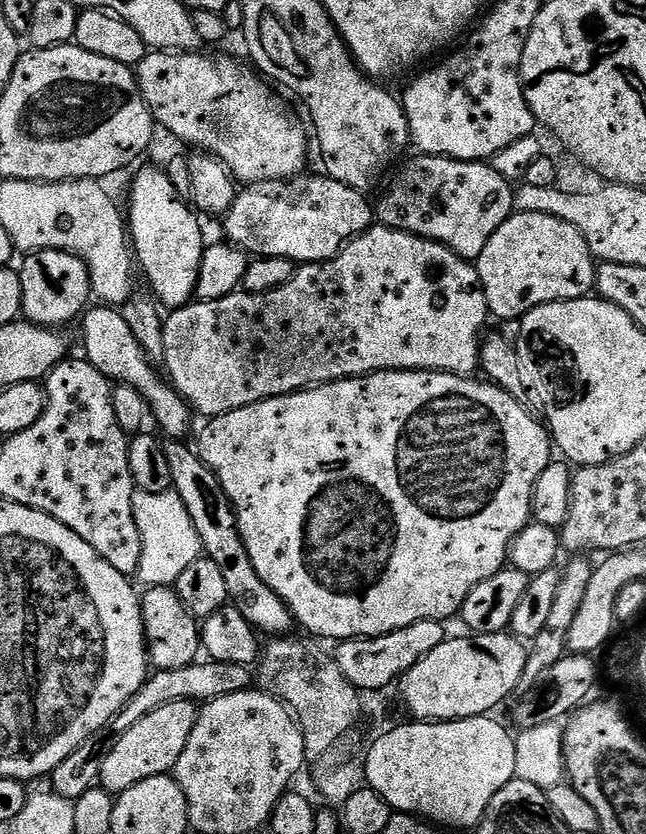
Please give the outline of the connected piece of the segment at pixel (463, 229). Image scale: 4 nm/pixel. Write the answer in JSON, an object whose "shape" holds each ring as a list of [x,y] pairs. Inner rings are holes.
{"shape":[[[416,154],[413,155],[413,157],[413,160],[385,186],[384,193],[380,196],[380,201],[375,201],[375,219],[379,221],[383,227],[402,230],[403,232],[409,232],[410,234],[421,236],[427,240],[433,240],[439,244],[445,244],[447,248],[454,250],[454,254],[458,254],[463,260],[475,262],[482,254],[482,250],[486,250],[486,242],[490,242],[494,230],[498,230],[498,226],[502,226],[502,222],[506,222],[514,211],[513,185],[506,178],[502,178],[502,174],[498,174],[498,170],[494,170],[491,163],[488,162],[481,162],[479,160],[451,160],[445,156],[426,156],[423,154]]]}

